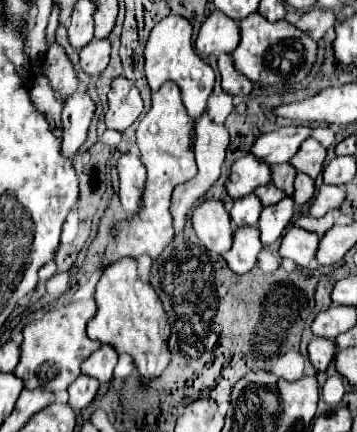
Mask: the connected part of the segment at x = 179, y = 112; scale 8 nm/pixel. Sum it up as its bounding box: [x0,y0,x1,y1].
[103,82,197,266]

